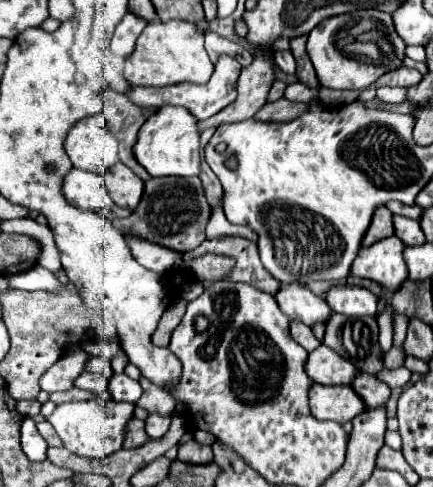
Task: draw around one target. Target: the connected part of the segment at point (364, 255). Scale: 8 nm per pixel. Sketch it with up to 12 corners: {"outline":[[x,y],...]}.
{"outline":[[390,236],[362,248],[352,274],[394,294],[408,278],[404,242]]}

